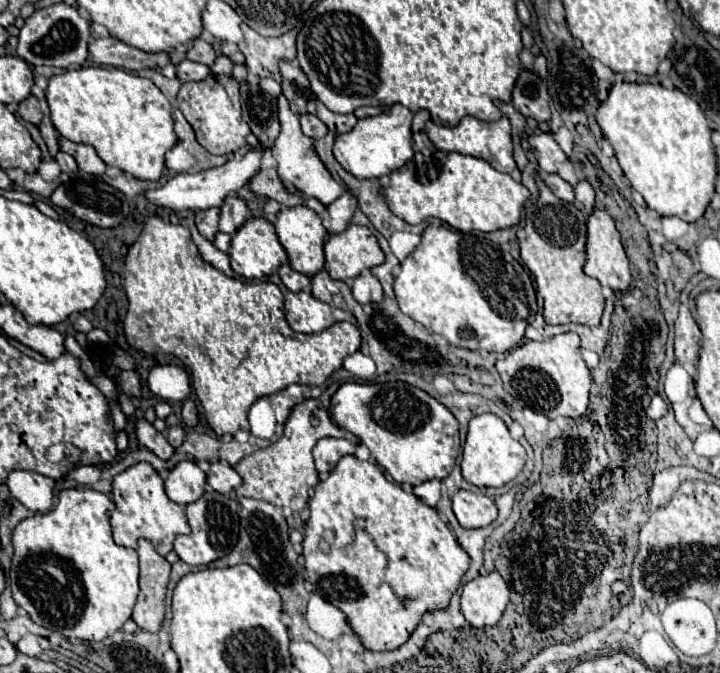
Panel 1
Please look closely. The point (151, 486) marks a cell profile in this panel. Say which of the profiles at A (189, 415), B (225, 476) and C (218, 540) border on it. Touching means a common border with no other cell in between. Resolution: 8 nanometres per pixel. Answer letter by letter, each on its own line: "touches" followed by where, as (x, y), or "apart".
A: apart
B: apart
C: touches (183, 533)

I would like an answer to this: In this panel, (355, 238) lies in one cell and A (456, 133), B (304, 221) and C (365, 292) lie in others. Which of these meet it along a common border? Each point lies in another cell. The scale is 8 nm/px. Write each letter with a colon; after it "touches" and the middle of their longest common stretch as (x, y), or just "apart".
A: apart
B: touches (323, 251)
C: touches (359, 273)

